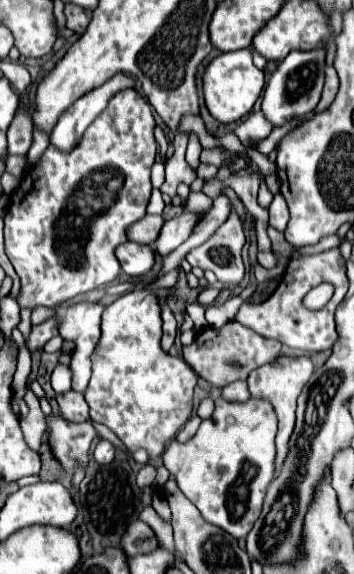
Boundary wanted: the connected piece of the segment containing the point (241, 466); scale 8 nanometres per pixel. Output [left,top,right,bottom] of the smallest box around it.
[162,399,276,539]

